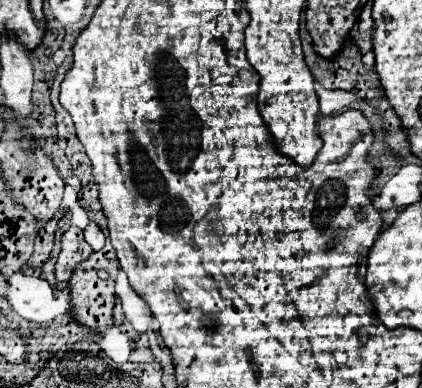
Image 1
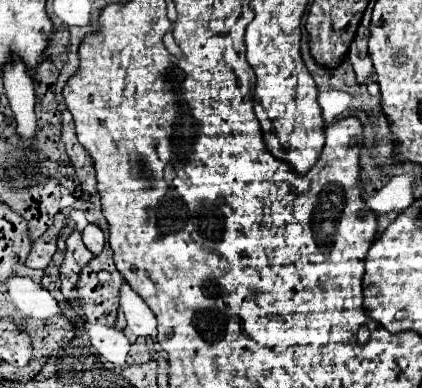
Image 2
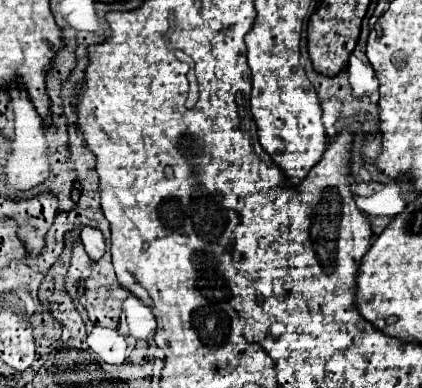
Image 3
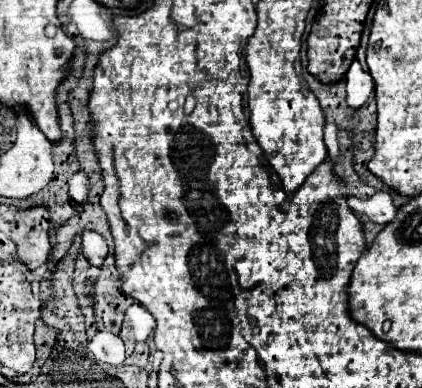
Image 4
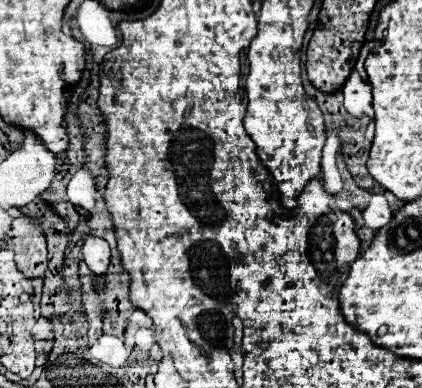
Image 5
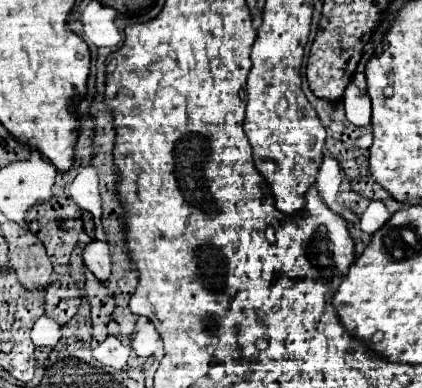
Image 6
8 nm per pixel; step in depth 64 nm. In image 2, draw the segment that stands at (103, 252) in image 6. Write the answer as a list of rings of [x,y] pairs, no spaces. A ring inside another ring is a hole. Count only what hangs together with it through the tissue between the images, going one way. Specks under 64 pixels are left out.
[[[88,224],[86,228],[84,228],[84,232],[82,232],[82,240],[84,240],[84,244],[86,244],[86,248],[96,256],[96,254],[100,254],[102,252],[102,248],[104,248],[104,234],[102,234],[102,230],[96,226],[96,224]]]

